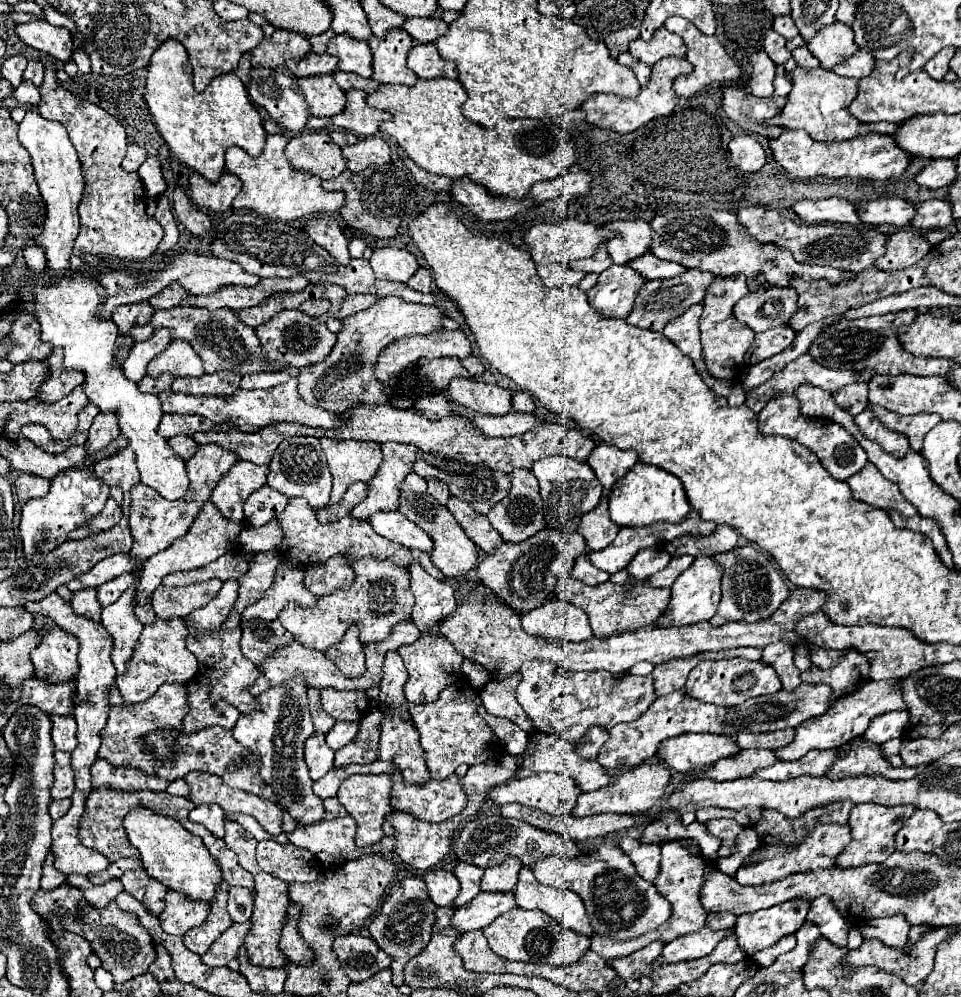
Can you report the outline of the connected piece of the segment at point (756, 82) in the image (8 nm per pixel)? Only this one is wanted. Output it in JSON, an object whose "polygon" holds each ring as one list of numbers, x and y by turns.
{"polygon":[[759,50,753,52,749,56,753,70,751,70,751,80,749,80,749,88,753,96,759,98,769,98,773,96,773,78,775,78,775,64,773,60,769,60,767,52]]}

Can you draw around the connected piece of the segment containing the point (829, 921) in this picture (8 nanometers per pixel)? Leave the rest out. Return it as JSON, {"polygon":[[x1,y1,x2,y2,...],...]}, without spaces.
{"polygon":[[819,896,811,902,807,920,817,924,821,930,821,936,827,938,835,946,847,946,847,932,849,924,845,918,839,916,837,908,831,904,827,896]]}

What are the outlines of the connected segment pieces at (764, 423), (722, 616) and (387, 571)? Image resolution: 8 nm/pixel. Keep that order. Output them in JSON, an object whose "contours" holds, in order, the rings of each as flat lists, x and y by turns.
{"contours":[[[777,394,767,402,767,406,759,412,759,432,789,436,797,440,799,444,807,446,813,454,817,454,825,470,831,472,831,476,837,480,847,480,849,476,853,476,867,464,865,450,857,444,857,440,843,426,835,424,833,420,825,420,825,418,811,420,811,418,801,416,799,400,795,398,795,394]],[[737,546,729,552,721,552,711,558,717,560,717,564,721,564,721,570,723,570,723,580,721,580,723,596,721,596,719,610,711,620,713,626,721,626,725,622,741,622,741,620,745,620,745,622,765,620,789,596,789,588,787,588,785,578,777,570,775,562,767,554,761,552,761,548]],[[373,556,355,560,351,568,355,572,355,584,349,590,319,596,317,602,309,608,301,608,299,604,287,604,281,610,281,624,305,648,313,648,319,652,327,650,340,642,351,624,359,626,359,638,363,644,377,642,387,638,395,624,411,618,413,592,409,586,407,568,397,568,397,564,385,560,373,560]]]}

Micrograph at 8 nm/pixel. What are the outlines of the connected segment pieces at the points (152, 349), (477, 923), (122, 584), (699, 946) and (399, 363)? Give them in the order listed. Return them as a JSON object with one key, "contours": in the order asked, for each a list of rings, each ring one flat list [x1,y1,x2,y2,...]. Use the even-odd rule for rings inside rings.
{"contours":[[[163,328,163,330,157,330,153,338,133,344,127,360,121,364,121,370,125,372,125,378,129,378,129,380,133,380,135,384,139,384,139,380,143,380,143,376,145,376,147,364,149,364,159,352,163,352,163,348,165,348,169,342,171,342,171,334]],[[479,892,477,898,455,910,451,926,463,932,483,930,497,916,513,910,513,906,517,906,513,892]],[[129,572,129,574,121,574,119,578,115,578,115,580,111,580,111,582,101,584,101,586,97,588,97,600,99,600,99,604,105,608,105,606,117,602,119,596,135,582,135,578,137,578,137,576,133,576,133,574]],[[709,926,701,928,701,932,693,932,689,936,681,936,669,944,665,944,661,956,651,964,671,964,671,962,685,962,685,960,697,960,701,956,707,956,715,950,715,946,733,934,733,930,713,930]],[[439,328,427,336,399,338,381,350,373,374,379,382,397,378,401,368,409,366,419,358,443,358,453,356,463,360,471,354,471,342,461,330]]]}

